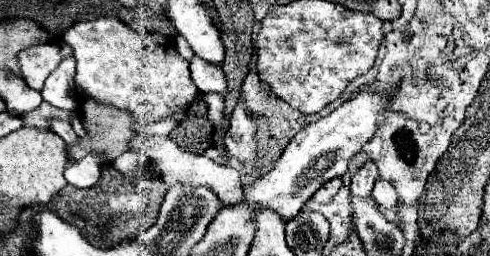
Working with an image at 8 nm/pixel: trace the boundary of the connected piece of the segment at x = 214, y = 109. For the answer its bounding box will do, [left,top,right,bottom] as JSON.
[201,92,223,128]

